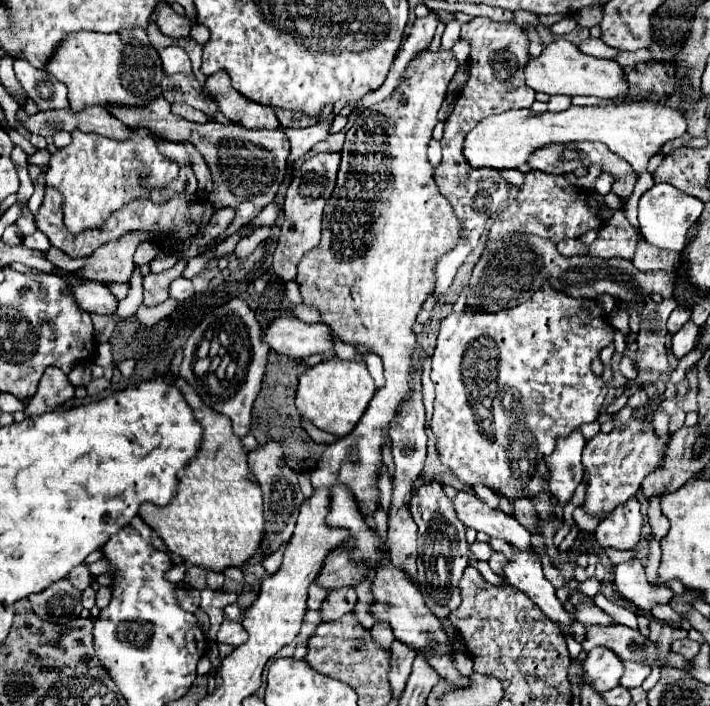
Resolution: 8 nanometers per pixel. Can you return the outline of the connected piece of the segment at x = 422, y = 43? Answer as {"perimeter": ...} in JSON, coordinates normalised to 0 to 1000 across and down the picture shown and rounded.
{"perimeter":[[[606,16],[600,24],[583,30],[575,55],[572,55],[572,61],[566,64],[563,78],[558,81],[558,86],[555,86],[555,92],[552,92],[552,98],[549,98],[546,112],[541,115],[541,120],[538,120],[535,126],[530,126],[527,132],[518,132],[518,135],[510,140],[507,154],[515,154],[515,152],[521,152],[521,149],[527,149],[527,146],[532,146],[532,143],[549,137],[549,132],[555,132],[555,126],[561,123],[561,118],[563,118],[563,112],[566,112],[566,103],[569,103],[572,92],[580,86],[580,81],[586,81],[592,72],[603,69],[603,64],[606,64],[606,58],[608,58],[608,50],[611,50],[611,44],[614,44],[617,30],[620,30],[617,21],[608,18],[608,16]]]}

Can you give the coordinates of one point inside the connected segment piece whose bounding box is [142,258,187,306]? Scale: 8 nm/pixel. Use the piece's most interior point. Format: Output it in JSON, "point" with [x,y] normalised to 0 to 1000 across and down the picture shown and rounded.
{"point":[218,405]}

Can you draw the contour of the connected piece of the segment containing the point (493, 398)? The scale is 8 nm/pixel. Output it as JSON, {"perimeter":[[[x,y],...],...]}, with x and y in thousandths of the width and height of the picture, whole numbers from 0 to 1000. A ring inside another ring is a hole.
{"perimeter":[[[772,401],[758,409],[746,426],[741,426],[738,432],[730,432],[727,438],[715,438],[715,441],[701,441],[701,443],[634,443],[623,460],[620,460],[620,472],[617,472],[617,483],[614,483],[614,494],[608,503],[608,540],[614,548],[614,565],[611,565],[611,591],[608,591],[608,613],[614,616],[614,630],[617,630],[617,642],[625,659],[631,659],[639,673],[651,681],[656,681],[659,687],[668,684],[679,684],[685,690],[690,690],[693,695],[710,698],[715,707],[724,704],[752,704],[755,695],[763,693],[763,687],[769,684],[769,659],[766,650],[780,639],[780,625],[783,619],[792,616],[803,616],[808,608],[814,608],[823,599],[834,599],[839,596],[848,571],[854,565],[854,545],[851,540],[834,528],[831,514],[834,508],[839,508],[845,503],[845,497],[862,486],[862,475],[865,475],[865,463],[856,460],[854,446],[842,438],[839,426],[831,424],[808,424],[800,421],[794,415],[780,412]]]}

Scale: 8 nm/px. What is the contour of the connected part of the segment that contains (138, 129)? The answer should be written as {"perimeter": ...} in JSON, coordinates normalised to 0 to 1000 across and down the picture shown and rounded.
{"perimeter":[[[192,177],[177,200],[101,186],[101,203],[70,222],[70,239],[65,245],[65,262],[76,262],[93,282],[90,319],[99,330],[115,330],[141,319],[172,290],[194,279],[208,279],[214,265],[234,262],[251,248],[251,234],[228,222],[220,203],[223,194],[203,177]]]}

